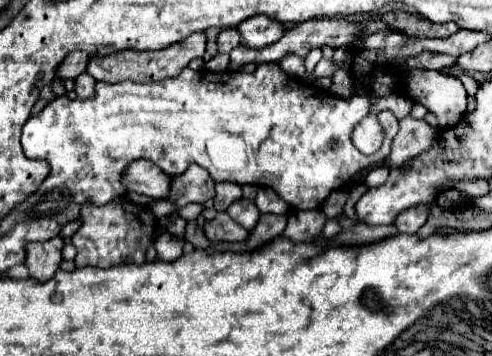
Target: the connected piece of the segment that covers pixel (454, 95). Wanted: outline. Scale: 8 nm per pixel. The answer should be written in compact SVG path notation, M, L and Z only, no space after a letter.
M411 70L405 80L407 94L439 118L439 126L457 124L467 112L467 92L463 84L439 70Z

